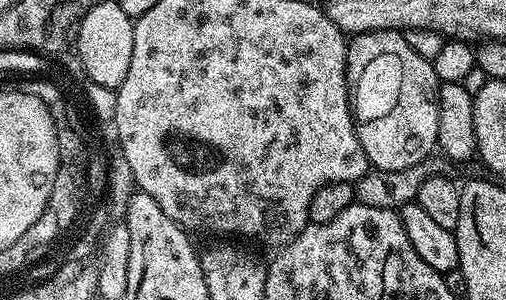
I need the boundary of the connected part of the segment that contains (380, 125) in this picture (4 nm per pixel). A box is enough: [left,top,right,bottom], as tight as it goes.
[345,29,439,171]

